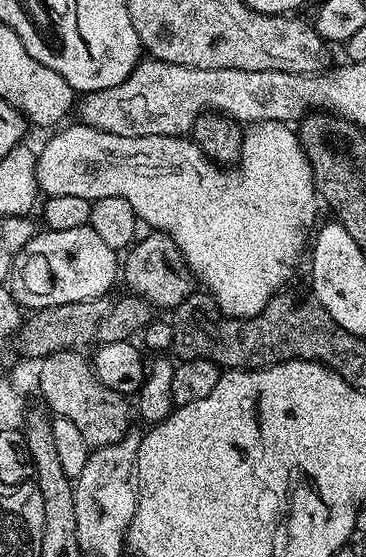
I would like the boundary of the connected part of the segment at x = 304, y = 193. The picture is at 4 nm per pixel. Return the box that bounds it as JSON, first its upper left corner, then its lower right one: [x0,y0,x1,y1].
[37,121,319,319]

